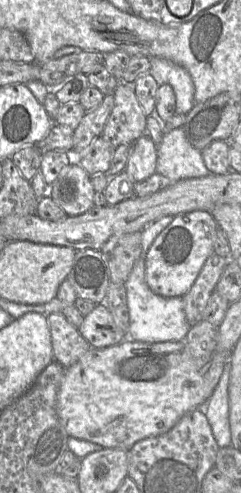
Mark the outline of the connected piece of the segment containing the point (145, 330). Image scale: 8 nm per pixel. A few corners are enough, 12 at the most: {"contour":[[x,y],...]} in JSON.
{"contour":[[173,218],[141,231],[142,252],[125,283],[128,336],[184,341],[191,328],[182,297],[148,287],[146,253]]}

